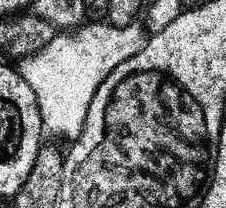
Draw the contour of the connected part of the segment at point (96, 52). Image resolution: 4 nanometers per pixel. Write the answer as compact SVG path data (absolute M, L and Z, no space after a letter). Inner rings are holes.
M92 23L85 24L72 32L57 32L46 47L42 47L32 57L25 57L18 68L22 79L30 83L30 91L34 91L40 121L50 134L75 139L82 131L86 111L90 111L90 99L94 99L94 91L118 67L118 63L126 63L130 55L138 55L146 40L146 33L140 27L127 29L95 29Z

